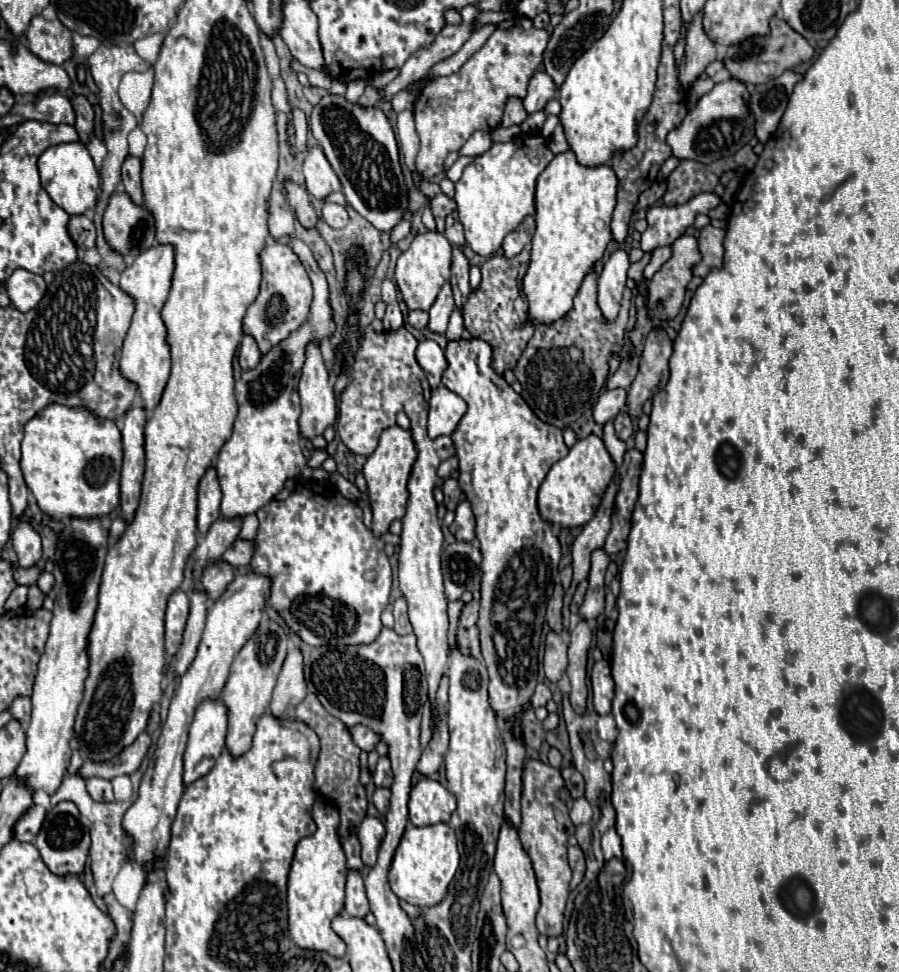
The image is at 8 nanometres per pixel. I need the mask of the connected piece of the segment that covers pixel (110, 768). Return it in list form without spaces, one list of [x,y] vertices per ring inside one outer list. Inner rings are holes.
[[[142,732],[134,744],[124,748],[118,756],[106,760],[106,762],[94,762],[94,760],[84,760],[84,766],[80,770],[82,778],[92,778],[92,776],[102,776],[102,778],[114,778],[120,774],[132,774],[140,768],[146,752],[150,748],[150,736]]]

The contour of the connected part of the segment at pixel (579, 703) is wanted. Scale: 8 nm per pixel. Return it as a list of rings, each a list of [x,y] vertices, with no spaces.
[[[580,620],[574,630],[570,630],[570,644],[568,644],[568,678],[570,678],[570,704],[572,708],[582,714],[586,710],[586,658],[590,648],[592,632],[586,620]]]

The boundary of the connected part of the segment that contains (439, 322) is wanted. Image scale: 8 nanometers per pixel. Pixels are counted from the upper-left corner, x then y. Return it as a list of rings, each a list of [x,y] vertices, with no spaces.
[[[446,282],[436,298],[436,302],[432,304],[432,308],[428,310],[430,314],[430,322],[428,322],[428,330],[430,332],[446,332],[448,328],[448,318],[454,310],[454,298],[452,298],[452,288],[450,284]]]

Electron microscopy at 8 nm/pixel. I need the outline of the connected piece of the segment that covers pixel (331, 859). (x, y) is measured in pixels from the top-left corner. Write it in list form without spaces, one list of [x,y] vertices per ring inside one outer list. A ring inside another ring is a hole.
[[[316,796],[312,818],[316,822],[316,832],[302,842],[298,842],[292,868],[288,874],[288,928],[292,940],[300,948],[324,950],[332,956],[344,956],[346,944],[332,930],[330,922],[344,908],[344,884],[346,884],[346,856],[338,834],[338,806],[328,798]]]

